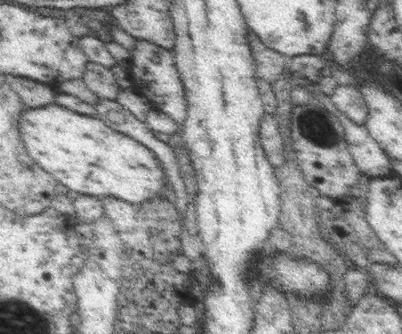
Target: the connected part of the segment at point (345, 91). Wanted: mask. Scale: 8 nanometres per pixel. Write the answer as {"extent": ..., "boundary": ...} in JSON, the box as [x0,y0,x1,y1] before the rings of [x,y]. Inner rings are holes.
{"extent":[330,82,368,125],"boundary":[[[351,82],[337,85],[330,95],[330,105],[337,106],[341,115],[359,125],[365,125],[368,107],[361,91]]]}

